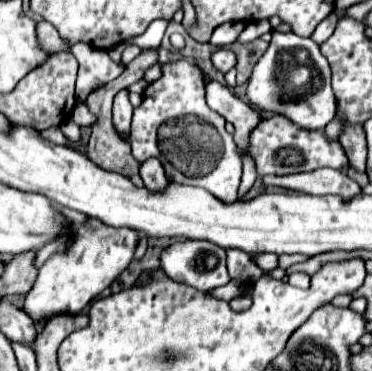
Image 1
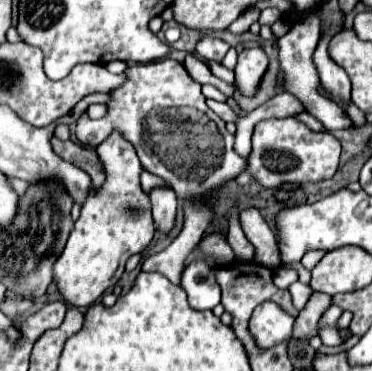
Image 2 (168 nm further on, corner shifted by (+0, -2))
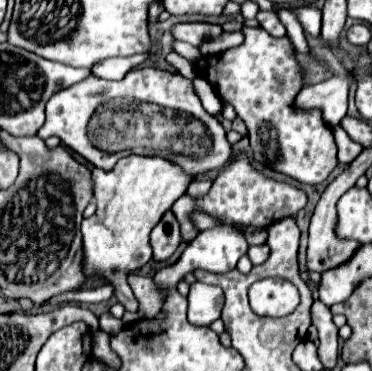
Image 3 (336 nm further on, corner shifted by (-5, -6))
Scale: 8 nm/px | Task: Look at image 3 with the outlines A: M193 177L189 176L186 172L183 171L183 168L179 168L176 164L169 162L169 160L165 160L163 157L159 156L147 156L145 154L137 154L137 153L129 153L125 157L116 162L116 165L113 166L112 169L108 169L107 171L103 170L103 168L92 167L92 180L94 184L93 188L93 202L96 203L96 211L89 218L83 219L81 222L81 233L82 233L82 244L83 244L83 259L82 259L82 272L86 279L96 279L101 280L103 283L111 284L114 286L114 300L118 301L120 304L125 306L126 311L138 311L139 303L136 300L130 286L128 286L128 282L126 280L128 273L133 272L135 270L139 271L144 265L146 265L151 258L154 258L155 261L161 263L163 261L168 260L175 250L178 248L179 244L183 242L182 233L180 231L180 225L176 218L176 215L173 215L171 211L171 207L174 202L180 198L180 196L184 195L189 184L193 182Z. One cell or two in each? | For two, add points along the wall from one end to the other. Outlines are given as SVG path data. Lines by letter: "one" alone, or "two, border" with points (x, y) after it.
A: two, border (170, 209), (153, 226), (149, 233), (149, 244), (153, 257)

